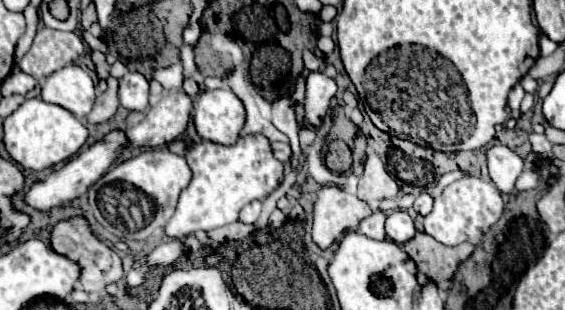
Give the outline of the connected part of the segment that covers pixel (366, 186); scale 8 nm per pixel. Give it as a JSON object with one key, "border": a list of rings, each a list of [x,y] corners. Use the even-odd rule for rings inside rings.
{"border":[[[373,153],[365,161],[365,171],[359,179],[357,197],[363,201],[381,201],[395,199],[399,195],[399,185],[393,177],[389,177],[383,161]]]}

